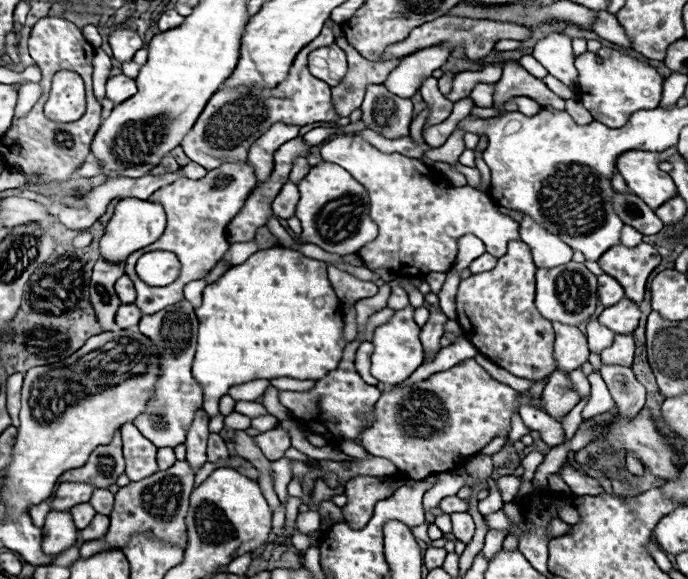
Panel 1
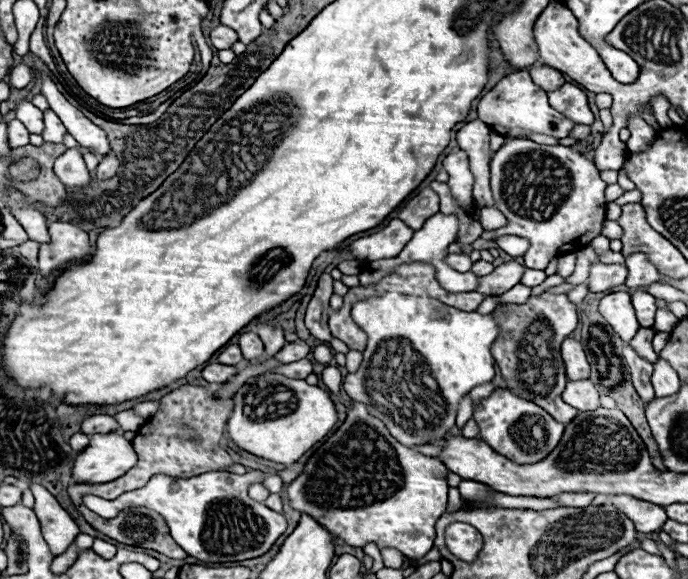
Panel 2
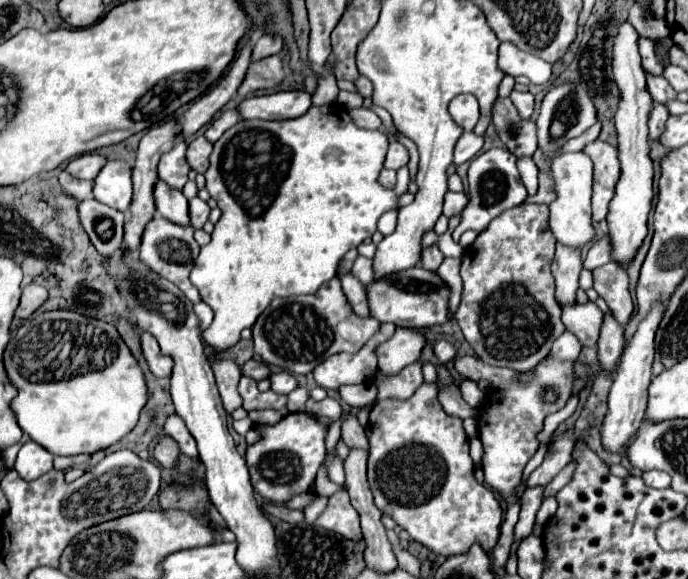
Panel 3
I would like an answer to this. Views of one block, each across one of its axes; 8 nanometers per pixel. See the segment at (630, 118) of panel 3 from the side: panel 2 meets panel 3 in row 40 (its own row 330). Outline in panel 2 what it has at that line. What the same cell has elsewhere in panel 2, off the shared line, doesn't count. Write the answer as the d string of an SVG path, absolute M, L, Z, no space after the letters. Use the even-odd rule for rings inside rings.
M612 292L606 298L600 300L600 314L606 318L606 322L614 328L614 332L624 340L630 342L640 328L634 308L630 302L628 292Z

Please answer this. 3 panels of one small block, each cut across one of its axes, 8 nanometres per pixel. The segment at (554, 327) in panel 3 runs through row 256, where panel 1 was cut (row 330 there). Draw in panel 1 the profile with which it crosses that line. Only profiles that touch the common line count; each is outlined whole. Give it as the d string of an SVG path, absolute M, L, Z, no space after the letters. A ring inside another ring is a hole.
M510 242L508 252L498 258L498 264L490 272L472 274L460 282L456 296L456 312L462 334L476 346L478 352L488 356L500 368L512 372L520 378L542 380L556 370L556 360L552 356L554 330L550 320L540 316L534 306L536 266L532 254L524 242ZM470 336L490 336L490 338L470 338ZM528 354L528 356L514 356Z

